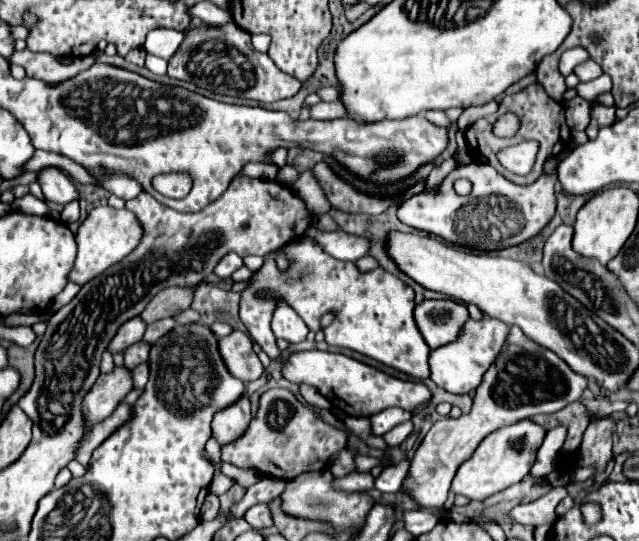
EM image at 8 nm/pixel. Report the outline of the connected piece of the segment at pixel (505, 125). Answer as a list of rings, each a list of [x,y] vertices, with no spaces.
[[[507,112],[503,116],[497,118],[495,126],[493,126],[493,132],[499,136],[499,138],[509,138],[509,136],[515,136],[517,134],[517,128],[521,126],[521,122],[517,120],[517,114],[513,112]]]

